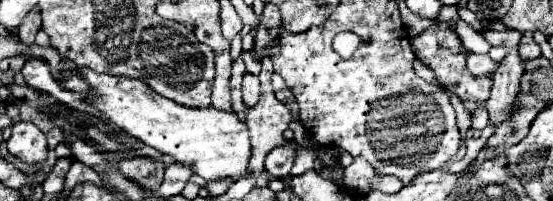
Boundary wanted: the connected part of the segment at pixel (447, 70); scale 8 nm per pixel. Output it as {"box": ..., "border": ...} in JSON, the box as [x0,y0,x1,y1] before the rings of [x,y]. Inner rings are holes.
{"box":[412,29,492,103],"border":[[[426,29],[424,33],[420,33],[420,35],[416,35],[412,39],[412,47],[414,47],[416,57],[434,71],[436,79],[442,81],[446,87],[450,87],[462,101],[476,103],[476,101],[486,101],[490,97],[492,81],[482,77],[482,75],[480,77],[472,77],[466,71],[464,57],[454,57],[454,55],[462,55],[466,51],[462,47],[462,43],[458,43],[458,35],[450,35],[446,29]]]}

